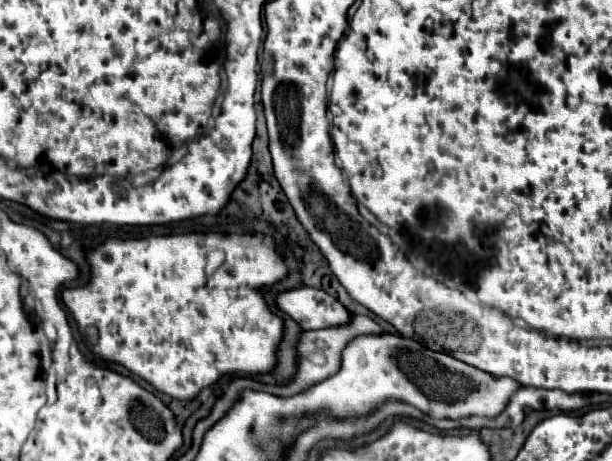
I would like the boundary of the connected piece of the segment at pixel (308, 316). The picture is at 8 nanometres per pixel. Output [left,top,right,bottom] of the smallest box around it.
[275,286,351,330]

